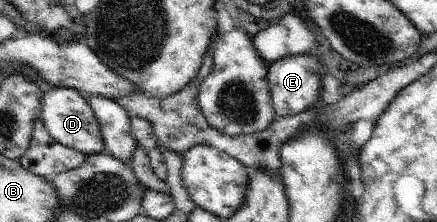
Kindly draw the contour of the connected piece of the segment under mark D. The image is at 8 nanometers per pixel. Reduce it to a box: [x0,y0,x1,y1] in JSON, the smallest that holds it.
[41,88,104,155]

